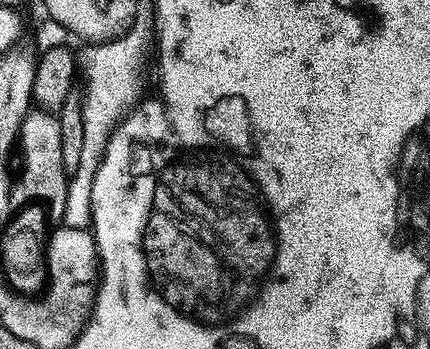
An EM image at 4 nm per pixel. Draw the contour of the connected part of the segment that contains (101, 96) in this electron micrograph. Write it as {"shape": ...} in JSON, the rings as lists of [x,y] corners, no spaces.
{"shape":[[[142,18],[136,19],[133,27],[126,35],[122,38],[112,38],[96,43],[92,47],[95,49],[87,56],[87,84],[85,83],[85,91],[83,93],[85,135],[81,146],[79,164],[70,173],[67,181],[67,201],[65,202],[62,218],[62,223],[68,228],[87,228],[90,225],[91,190],[99,159],[103,156],[103,151],[107,146],[107,139],[111,136],[112,129],[135,106],[141,94],[139,93],[139,60],[135,55],[146,44],[148,47],[148,28],[148,21],[146,24]]]}

